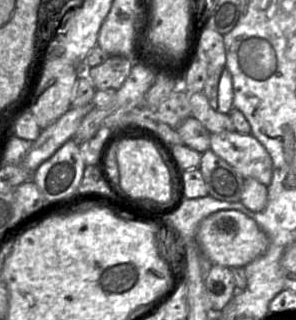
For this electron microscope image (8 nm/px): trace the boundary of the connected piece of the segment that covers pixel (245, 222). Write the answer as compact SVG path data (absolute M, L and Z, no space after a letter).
M220 210L204 218L197 229L197 243L202 255L213 265L245 267L265 253L269 238L257 222L238 210Z

